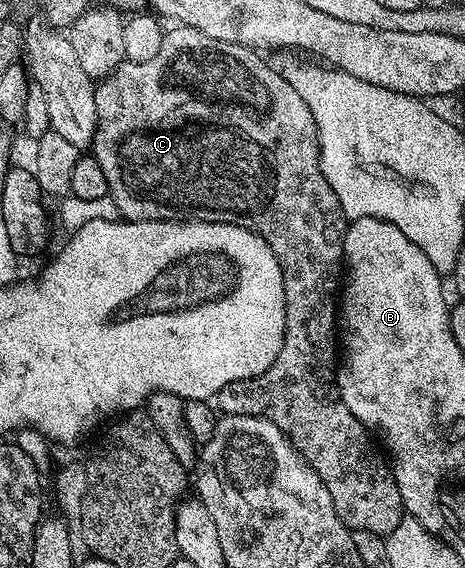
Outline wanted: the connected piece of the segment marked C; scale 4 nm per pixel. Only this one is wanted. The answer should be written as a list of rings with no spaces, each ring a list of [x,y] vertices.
[[[182,26],[172,27],[172,32],[168,31],[163,38],[163,44],[156,53],[149,56],[147,61],[124,62],[103,77],[102,80],[98,81],[94,85],[95,87],[95,98],[96,98],[96,132],[93,143],[93,154],[97,158],[97,162],[101,162],[101,171],[105,173],[105,182],[109,182],[109,190],[107,191],[109,199],[114,202],[116,213],[122,219],[128,222],[134,222],[137,220],[186,220],[188,218],[193,220],[204,220],[205,222],[221,222],[222,224],[236,224],[241,226],[245,230],[250,232],[256,232],[261,238],[265,238],[265,242],[269,242],[269,246],[273,250],[273,254],[277,254],[277,262],[281,266],[281,274],[283,275],[283,281],[285,282],[285,338],[283,339],[283,345],[281,350],[277,354],[277,358],[273,362],[273,366],[269,370],[265,370],[265,374],[260,376],[254,376],[252,380],[238,380],[233,382],[229,386],[225,386],[219,391],[217,397],[217,408],[220,413],[228,416],[266,416],[269,422],[273,422],[279,429],[281,429],[288,438],[291,439],[291,443],[295,445],[295,449],[307,459],[307,464],[319,475],[321,482],[325,482],[325,486],[329,490],[329,494],[333,498],[333,506],[337,510],[337,514],[341,518],[341,522],[350,528],[352,533],[357,531],[371,531],[375,535],[386,537],[387,533],[397,530],[397,526],[403,521],[405,515],[405,509],[403,506],[403,499],[401,494],[397,490],[397,482],[395,481],[395,475],[391,472],[388,461],[381,455],[380,449],[374,448],[371,445],[372,437],[369,435],[366,428],[364,428],[361,422],[357,422],[357,418],[353,418],[353,414],[349,414],[349,410],[343,405],[342,400],[337,398],[337,352],[335,356],[335,344],[337,348],[337,297],[341,292],[341,277],[345,272],[345,261],[343,258],[343,239],[347,233],[348,219],[344,216],[339,203],[337,202],[336,195],[333,194],[333,190],[329,186],[327,179],[323,177],[323,172],[319,168],[319,135],[317,134],[317,126],[313,122],[313,114],[299,94],[293,90],[293,86],[289,86],[289,82],[283,77],[282,71],[270,68],[265,61],[262,60],[258,51],[246,48],[240,44],[230,44],[229,42],[221,42],[217,38],[209,38],[209,34],[201,34],[201,30],[193,30],[192,28],[185,28]]]

